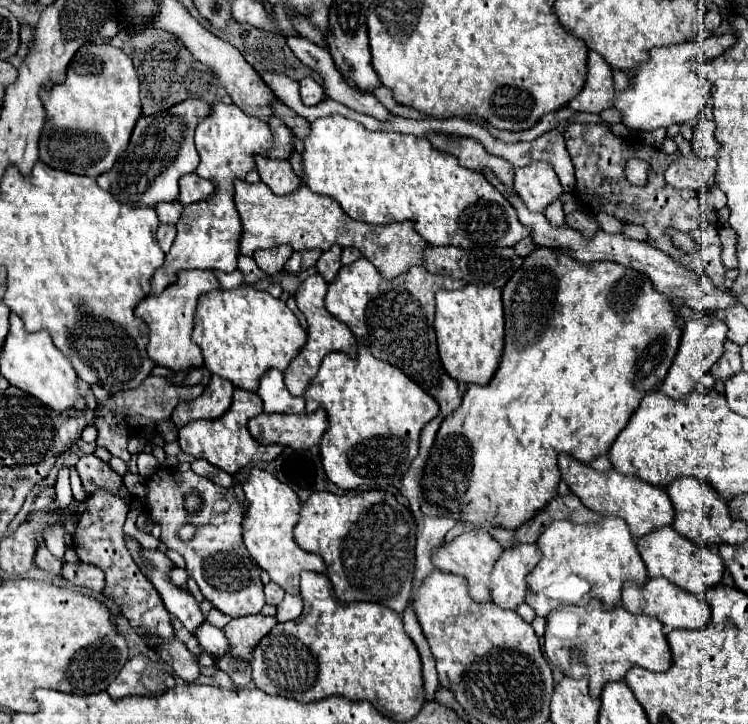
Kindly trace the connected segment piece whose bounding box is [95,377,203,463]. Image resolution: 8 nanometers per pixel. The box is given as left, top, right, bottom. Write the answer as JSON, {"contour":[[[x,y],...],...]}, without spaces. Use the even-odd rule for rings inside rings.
{"contour":[[[147,377],[139,387],[115,393],[111,399],[99,403],[97,409],[95,409],[95,415],[97,415],[95,427],[99,431],[97,445],[105,447],[113,457],[118,457],[119,459],[123,459],[125,463],[129,463],[131,453],[127,451],[125,443],[128,443],[128,439],[133,433],[131,423],[149,423],[149,421],[157,423],[157,421],[169,417],[171,411],[173,411],[173,407],[179,401],[195,399],[195,397],[201,395],[201,391],[203,391],[201,385],[195,385],[195,387],[175,387],[175,385],[171,385],[163,377]]]}

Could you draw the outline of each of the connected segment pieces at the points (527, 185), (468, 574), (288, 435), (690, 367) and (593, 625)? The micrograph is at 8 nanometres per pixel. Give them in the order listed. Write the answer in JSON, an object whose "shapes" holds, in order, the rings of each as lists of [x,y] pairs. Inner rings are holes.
{"shapes":[[[[533,161],[525,167],[513,167],[513,173],[513,189],[531,211],[545,211],[545,207],[563,193],[563,187],[547,161]]],[[[477,527],[477,529],[461,533],[451,543],[441,543],[439,547],[435,547],[431,553],[431,561],[441,571],[463,575],[469,583],[469,595],[475,601],[491,601],[491,579],[489,579],[489,575],[491,575],[493,565],[501,553],[503,553],[503,547],[489,535],[489,531],[483,527]]],[[[323,409],[315,413],[261,413],[249,419],[249,431],[259,443],[279,443],[293,449],[319,445],[325,429],[327,415]]],[[[703,315],[701,319],[687,321],[685,327],[683,327],[683,337],[681,337],[681,343],[679,343],[679,351],[673,359],[673,365],[671,365],[665,381],[661,383],[661,391],[667,393],[673,399],[681,399],[687,393],[691,393],[697,387],[703,373],[711,371],[711,367],[721,357],[723,343],[725,343],[725,333],[727,333],[727,325],[721,319],[717,319],[715,315]]],[[[591,599],[585,607],[565,605],[551,611],[545,625],[545,653],[563,675],[587,679],[591,697],[599,697],[605,683],[623,679],[635,665],[649,671],[667,671],[671,665],[671,651],[657,617],[635,615],[621,603],[605,609],[599,599]]]]}

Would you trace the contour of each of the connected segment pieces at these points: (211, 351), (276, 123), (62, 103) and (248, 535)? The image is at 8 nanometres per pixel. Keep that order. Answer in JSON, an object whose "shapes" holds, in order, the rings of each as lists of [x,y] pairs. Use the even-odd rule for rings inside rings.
{"shapes":[[[[243,283],[235,289],[213,289],[200,296],[191,339],[201,347],[205,357],[205,367],[213,375],[229,379],[235,387],[255,391],[261,375],[267,369],[275,367],[283,371],[287,363],[291,363],[291,359],[299,353],[299,349],[307,341],[307,333],[299,325],[299,319],[293,315],[293,311],[285,305],[285,301],[275,299],[269,291],[259,291]]],[[[277,117],[269,119],[269,127],[273,133],[273,147],[267,151],[269,157],[273,159],[289,159],[293,151],[293,133],[291,129],[285,127],[285,123]]],[[[111,45],[81,47],[67,67],[65,83],[41,91],[41,101],[47,121],[39,139],[39,159],[55,169],[89,177],[99,177],[113,167],[141,117],[137,71],[131,57]]],[[[251,469],[247,481],[243,483],[245,493],[245,519],[243,519],[243,541],[249,555],[257,561],[261,569],[271,575],[271,581],[277,583],[285,593],[299,595],[299,571],[325,571],[325,563],[319,555],[301,549],[293,539],[293,525],[299,519],[299,497],[297,493],[277,481],[271,473],[261,469]]]]}

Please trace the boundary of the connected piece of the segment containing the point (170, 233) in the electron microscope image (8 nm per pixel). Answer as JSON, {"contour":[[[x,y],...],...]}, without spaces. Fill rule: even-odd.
{"contour":[[[161,225],[161,227],[159,227],[159,231],[157,231],[157,241],[165,253],[171,249],[171,245],[173,245],[173,239],[175,239],[175,227]]]}

